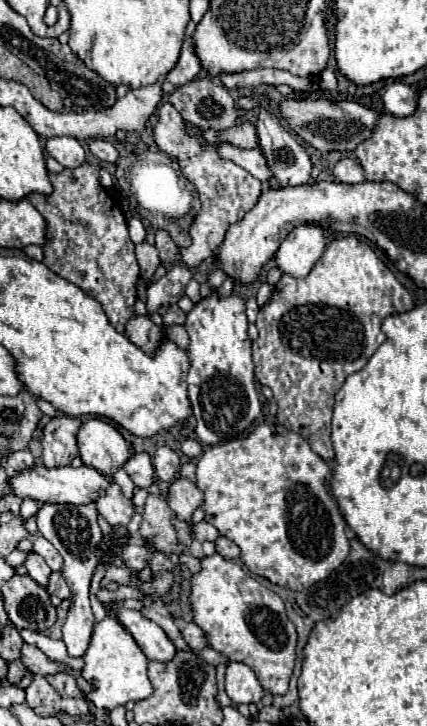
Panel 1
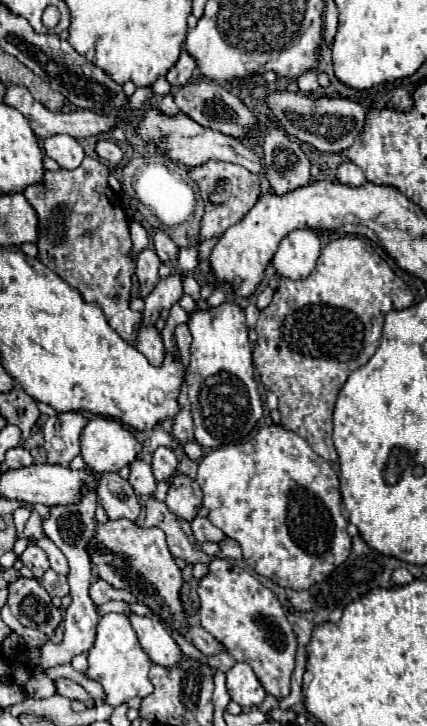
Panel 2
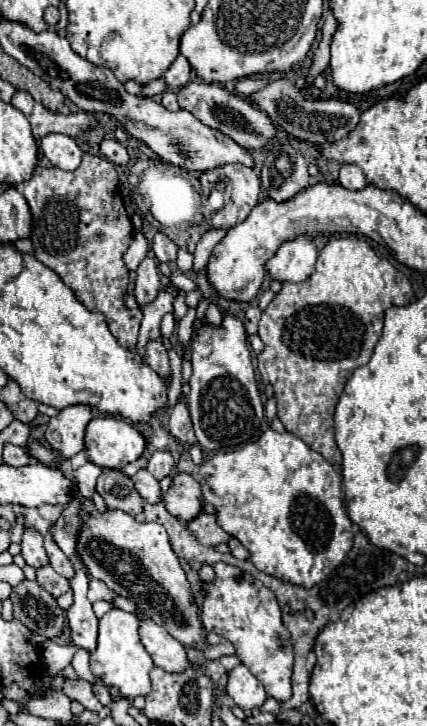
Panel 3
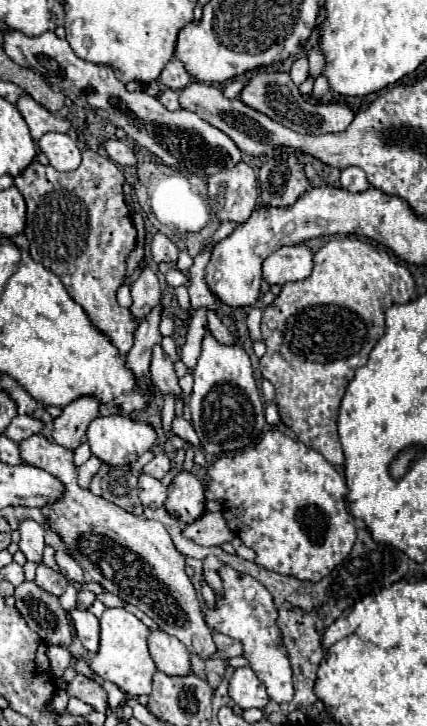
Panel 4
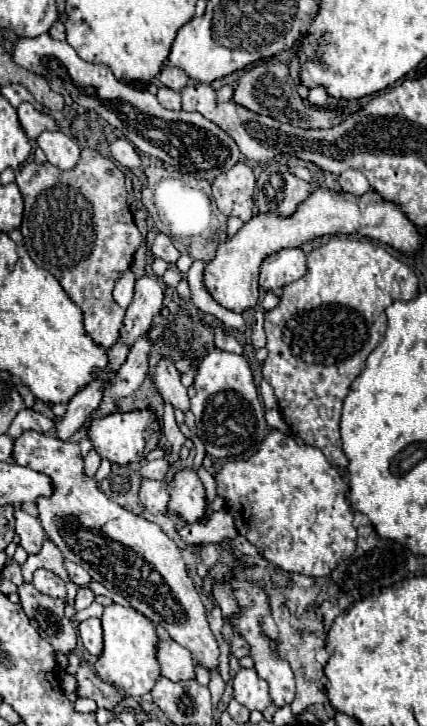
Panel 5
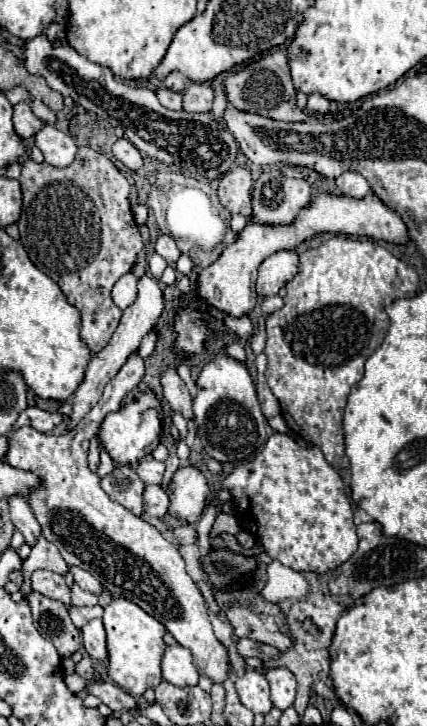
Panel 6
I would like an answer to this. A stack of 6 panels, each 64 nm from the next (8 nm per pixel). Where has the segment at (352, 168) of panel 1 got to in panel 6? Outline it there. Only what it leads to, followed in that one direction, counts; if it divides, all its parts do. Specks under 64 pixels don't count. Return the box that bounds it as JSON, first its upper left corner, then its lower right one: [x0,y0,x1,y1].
[336,172,370,198]

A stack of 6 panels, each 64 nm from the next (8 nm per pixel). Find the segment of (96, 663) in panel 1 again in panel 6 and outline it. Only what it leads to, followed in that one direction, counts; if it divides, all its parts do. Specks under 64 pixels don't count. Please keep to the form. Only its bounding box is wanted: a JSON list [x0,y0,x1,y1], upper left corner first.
[104,598,166,696]

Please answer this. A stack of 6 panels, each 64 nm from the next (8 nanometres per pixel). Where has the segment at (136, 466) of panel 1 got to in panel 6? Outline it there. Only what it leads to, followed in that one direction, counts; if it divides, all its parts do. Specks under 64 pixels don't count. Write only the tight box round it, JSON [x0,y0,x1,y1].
[144,484,168,518]

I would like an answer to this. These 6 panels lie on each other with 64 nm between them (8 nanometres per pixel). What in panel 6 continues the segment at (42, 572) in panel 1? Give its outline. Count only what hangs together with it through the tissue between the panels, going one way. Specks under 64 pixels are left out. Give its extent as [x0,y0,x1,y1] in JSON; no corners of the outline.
[8,494,40,546]

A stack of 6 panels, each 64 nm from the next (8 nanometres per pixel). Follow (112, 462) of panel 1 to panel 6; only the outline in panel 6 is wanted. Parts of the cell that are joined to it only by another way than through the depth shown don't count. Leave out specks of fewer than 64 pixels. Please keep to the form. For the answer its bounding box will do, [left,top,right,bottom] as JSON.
[98,388,162,466]

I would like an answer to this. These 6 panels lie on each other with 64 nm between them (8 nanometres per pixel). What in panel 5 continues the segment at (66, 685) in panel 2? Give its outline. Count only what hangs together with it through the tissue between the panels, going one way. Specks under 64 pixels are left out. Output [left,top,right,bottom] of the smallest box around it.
[76,662,124,710]

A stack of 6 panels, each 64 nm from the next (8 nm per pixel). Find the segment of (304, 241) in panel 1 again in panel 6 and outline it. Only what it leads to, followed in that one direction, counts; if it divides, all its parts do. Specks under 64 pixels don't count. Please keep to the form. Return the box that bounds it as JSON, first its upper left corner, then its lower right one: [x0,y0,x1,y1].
[256,250,298,298]

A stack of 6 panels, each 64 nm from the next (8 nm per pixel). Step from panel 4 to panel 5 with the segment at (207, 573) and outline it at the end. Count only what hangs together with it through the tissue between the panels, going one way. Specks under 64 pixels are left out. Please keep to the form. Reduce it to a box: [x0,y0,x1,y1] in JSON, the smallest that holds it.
[214,584,242,622]

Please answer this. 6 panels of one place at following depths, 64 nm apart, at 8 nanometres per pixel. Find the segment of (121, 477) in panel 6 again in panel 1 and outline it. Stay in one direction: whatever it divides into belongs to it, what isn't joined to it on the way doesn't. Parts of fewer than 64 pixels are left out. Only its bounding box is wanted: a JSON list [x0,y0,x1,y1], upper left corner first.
[96,480,136,526]

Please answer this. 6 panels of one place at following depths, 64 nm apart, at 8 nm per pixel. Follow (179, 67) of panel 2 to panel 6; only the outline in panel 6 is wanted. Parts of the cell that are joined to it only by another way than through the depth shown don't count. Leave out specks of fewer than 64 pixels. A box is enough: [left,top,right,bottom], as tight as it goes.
[164,72,188,92]

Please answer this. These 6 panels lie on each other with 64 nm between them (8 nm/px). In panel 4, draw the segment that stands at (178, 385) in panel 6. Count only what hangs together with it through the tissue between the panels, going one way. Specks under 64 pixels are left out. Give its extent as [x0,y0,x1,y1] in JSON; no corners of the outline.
[150,346,182,400]

